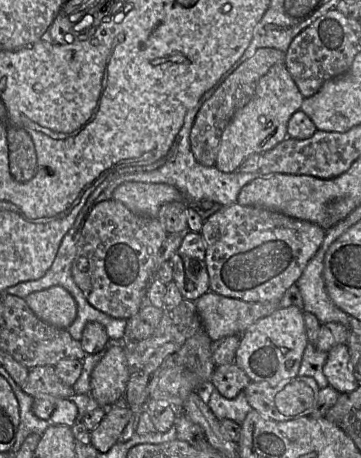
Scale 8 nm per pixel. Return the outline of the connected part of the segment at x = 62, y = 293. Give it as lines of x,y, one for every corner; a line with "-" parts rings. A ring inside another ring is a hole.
59,285
35,291
24,299
39,319
57,328
67,329
77,316
75,299

